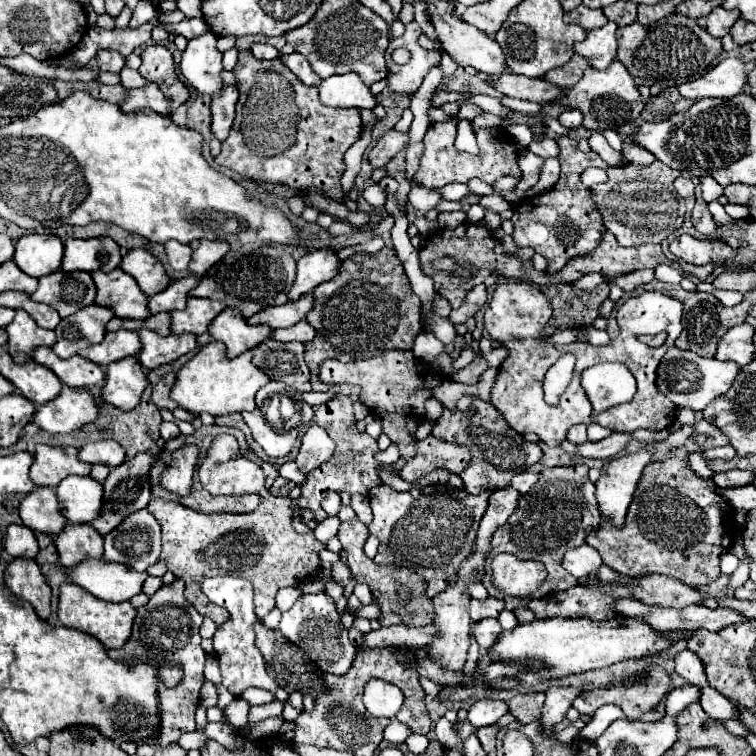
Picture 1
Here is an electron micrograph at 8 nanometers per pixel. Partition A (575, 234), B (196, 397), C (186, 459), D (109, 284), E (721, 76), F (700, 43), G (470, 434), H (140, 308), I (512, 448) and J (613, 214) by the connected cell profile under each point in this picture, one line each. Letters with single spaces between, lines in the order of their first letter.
A
B
C
D H
E
F
G I
J

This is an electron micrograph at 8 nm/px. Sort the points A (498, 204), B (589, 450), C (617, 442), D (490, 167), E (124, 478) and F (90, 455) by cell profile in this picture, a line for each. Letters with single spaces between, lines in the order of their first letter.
A
B C
D
E
F

